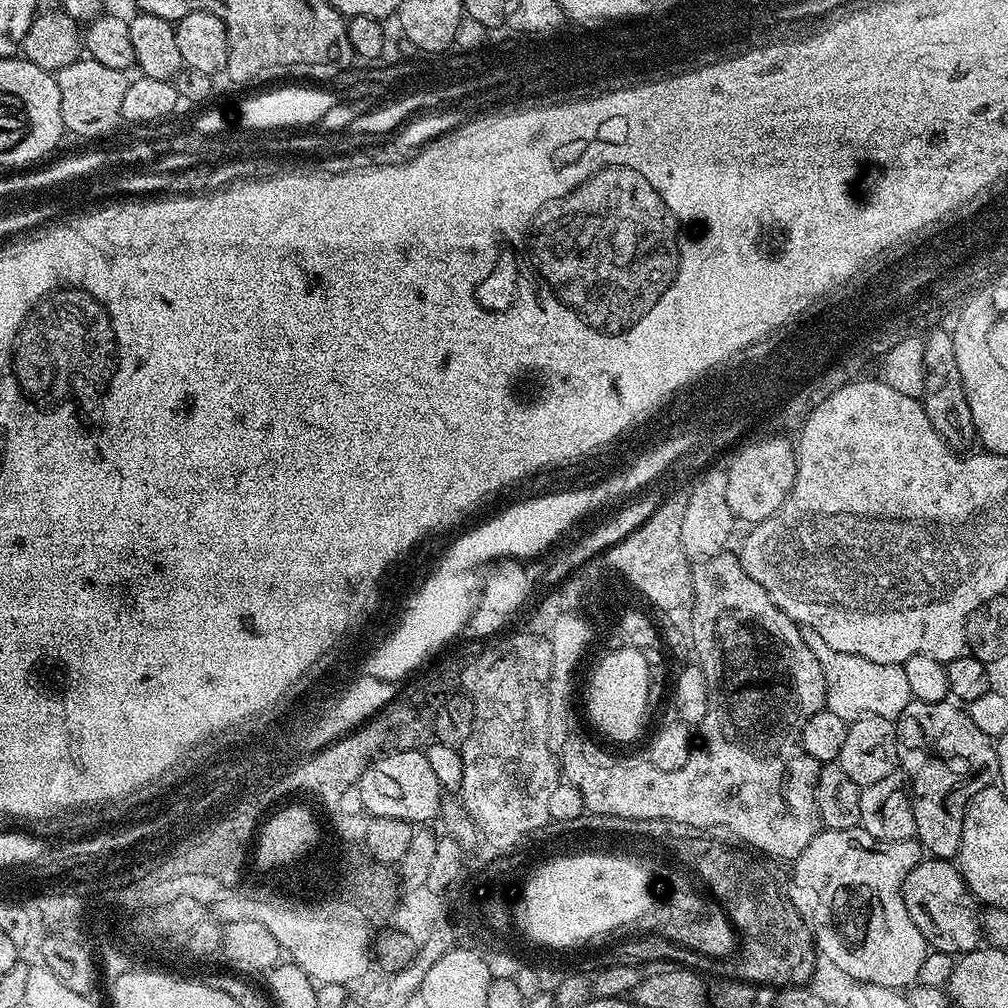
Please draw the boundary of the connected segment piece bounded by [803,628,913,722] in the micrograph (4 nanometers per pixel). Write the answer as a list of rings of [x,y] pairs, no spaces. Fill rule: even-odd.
[[[804,628],[803,634],[806,646],[814,650],[814,658],[822,662],[822,674],[826,678],[824,703],[827,711],[851,722],[863,716],[881,716],[895,721],[902,714],[902,710],[906,710],[908,701],[913,697],[901,665],[870,662],[870,658],[834,650],[822,639],[822,634],[818,634],[818,630],[813,628]]]

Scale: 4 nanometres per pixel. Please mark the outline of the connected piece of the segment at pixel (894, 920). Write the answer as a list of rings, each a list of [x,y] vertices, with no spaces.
[[[824,828],[817,832],[814,842],[810,842],[810,846],[806,846],[806,850],[802,850],[802,854],[794,861],[796,868],[792,872],[792,876],[796,879],[796,884],[804,892],[812,895],[812,920],[810,916],[810,927],[814,937],[814,943],[819,954],[825,955],[834,962],[839,969],[844,970],[852,979],[860,981],[862,985],[873,984],[874,986],[884,986],[894,989],[904,990],[909,986],[917,983],[920,971],[922,970],[922,962],[928,957],[930,945],[924,939],[924,934],[918,930],[918,926],[914,926],[914,918],[910,918],[910,914],[906,910],[906,902],[904,901],[904,879],[906,874],[910,874],[910,870],[914,870],[914,866],[918,866],[922,859],[922,849],[920,841],[913,838],[910,840],[899,840],[898,842],[886,842],[874,838],[874,834],[866,834],[864,828],[851,828],[850,830],[834,830],[833,828]]]

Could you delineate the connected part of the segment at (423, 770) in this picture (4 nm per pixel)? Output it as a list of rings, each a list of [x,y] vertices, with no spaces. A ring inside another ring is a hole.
[[[419,749],[398,751],[384,764],[388,766],[384,766],[378,772],[370,772],[368,776],[370,786],[361,793],[363,809],[369,815],[398,818],[411,824],[426,822],[439,815],[442,789],[423,751]],[[374,792],[391,792],[392,797],[374,798],[371,795]]]

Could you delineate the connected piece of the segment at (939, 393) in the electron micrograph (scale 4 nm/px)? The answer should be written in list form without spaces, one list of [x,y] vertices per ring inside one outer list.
[[[932,330],[923,341],[925,386],[922,403],[930,426],[938,430],[940,437],[957,450],[968,450],[977,443],[974,417],[970,415],[970,402],[966,402],[966,390],[962,386],[962,374],[958,374],[958,358],[954,358],[954,342],[951,331]]]

